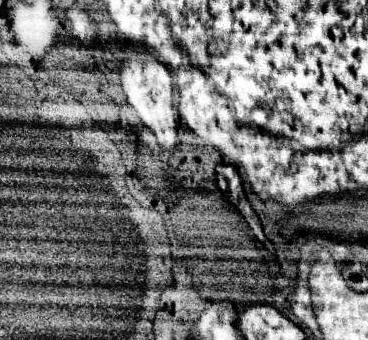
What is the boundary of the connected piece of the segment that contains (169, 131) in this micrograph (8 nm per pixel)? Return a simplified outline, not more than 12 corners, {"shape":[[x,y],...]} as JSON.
{"shape":[[124,58],[122,88],[158,144],[178,150],[170,70]]}

